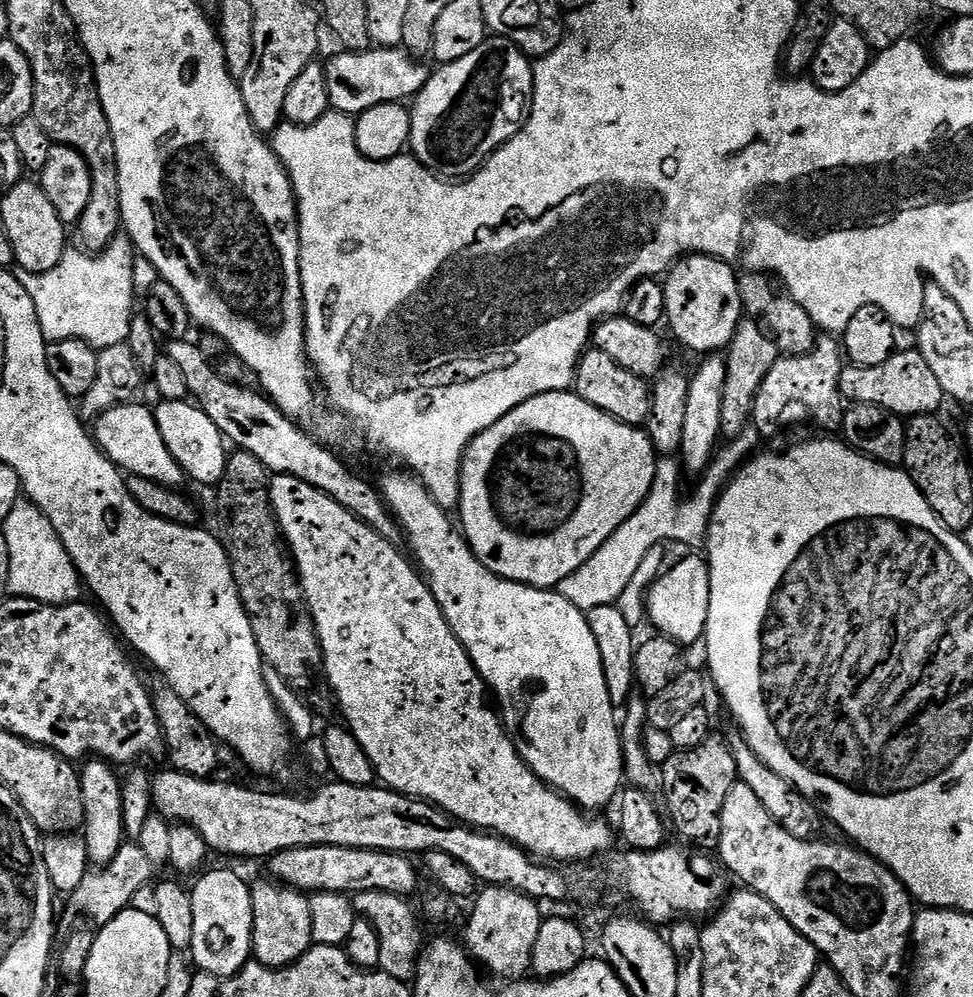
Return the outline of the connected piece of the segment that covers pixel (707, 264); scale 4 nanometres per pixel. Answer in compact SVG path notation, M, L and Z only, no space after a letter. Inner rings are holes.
M689 254L672 265L663 286L667 327L672 327L673 334L690 351L716 354L727 349L745 315L738 272L733 265L714 256Z

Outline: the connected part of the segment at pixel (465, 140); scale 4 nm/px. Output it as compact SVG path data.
M489 38L466 58L439 65L429 75L426 86L411 105L411 155L421 164L444 178L467 178L477 171L489 156L493 156L510 138L519 134L528 113L532 110L532 96L536 92L536 77L531 59L512 40Z

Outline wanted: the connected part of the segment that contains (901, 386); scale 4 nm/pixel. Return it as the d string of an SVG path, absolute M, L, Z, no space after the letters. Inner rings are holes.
M918 350L911 351L893 352L892 357L882 366L860 368L857 364L849 363L840 375L841 396L852 404L882 406L901 418L939 413L939 408L946 404L946 397L938 377L930 371L930 365Z

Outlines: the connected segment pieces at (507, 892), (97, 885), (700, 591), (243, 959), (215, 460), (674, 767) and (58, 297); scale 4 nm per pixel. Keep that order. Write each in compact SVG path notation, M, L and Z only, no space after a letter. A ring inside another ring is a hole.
M495 886L485 887L475 897L474 903L476 905L468 920L468 940L466 939L466 948L473 961L481 965L484 963L490 971L497 972L501 981L525 979L532 966L532 951L540 929L541 905L518 890Z
M124 843L118 854L114 854L111 862L103 865L102 870L89 870L82 878L82 882L78 882L78 886L67 897L68 909L64 912L65 918L72 920L75 916L84 915L89 916L93 920L91 923L96 926L110 923L118 913L125 911L131 905L138 890L153 883L152 872L154 865L150 862L150 858L146 858L146 854L142 854L139 843Z
M684 556L676 565L665 567L652 583L648 592L647 619L652 620L655 631L681 646L696 644L705 639L710 614L710 570L707 559L700 556Z
M228 868L207 872L190 888L194 906L194 938L190 956L199 971L227 978L241 972L252 956L252 890L249 881L244 881Z
M163 400L157 405L154 408L155 421L158 422L159 433L171 456L191 479L193 477L202 484L219 485L223 480L228 449L224 446L226 438L214 426L214 422L210 421L199 405L188 400Z
M709 738L702 746L685 752L676 750L662 766L662 796L668 799L666 810L672 814L670 822L692 844L700 848L719 849L722 838L722 806L726 806L726 794L738 782L734 754L727 739Z
M121 234L108 247L95 254L84 250L65 251L60 264L54 270L45 272L28 272L22 267L15 269L14 275L18 282L30 294L34 302L34 310L38 314L38 322L44 331L44 339L48 342L57 340L84 340L93 348L109 348L125 343L130 334L130 326L136 304L136 260L138 253L127 235Z

